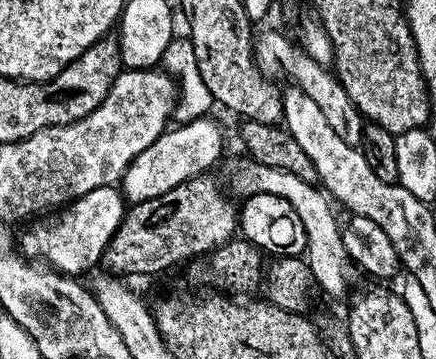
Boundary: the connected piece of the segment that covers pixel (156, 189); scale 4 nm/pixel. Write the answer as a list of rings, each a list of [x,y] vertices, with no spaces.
[[[211,117],[172,126],[164,131],[161,137],[157,137],[157,141],[149,145],[149,149],[133,157],[121,180],[123,198],[128,204],[132,204],[161,197],[161,193],[169,193],[169,189],[181,185],[181,181],[210,172],[211,166],[218,161],[222,151],[223,131]]]

